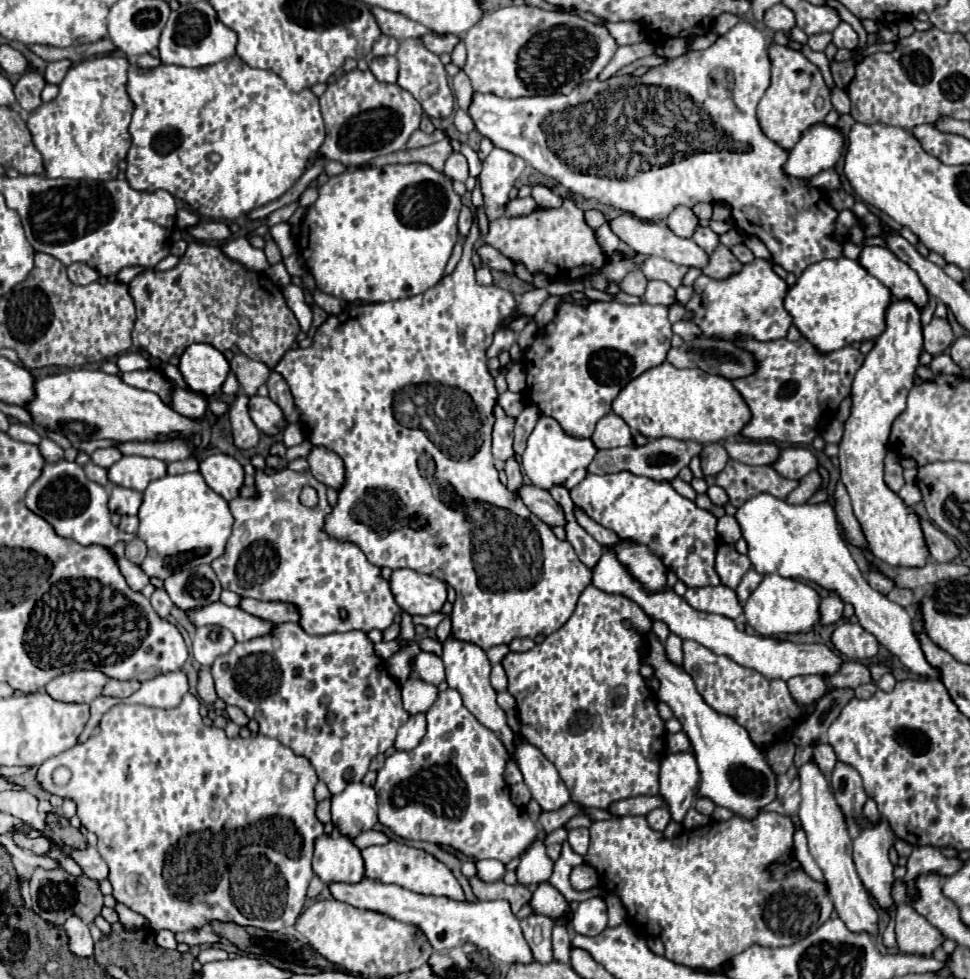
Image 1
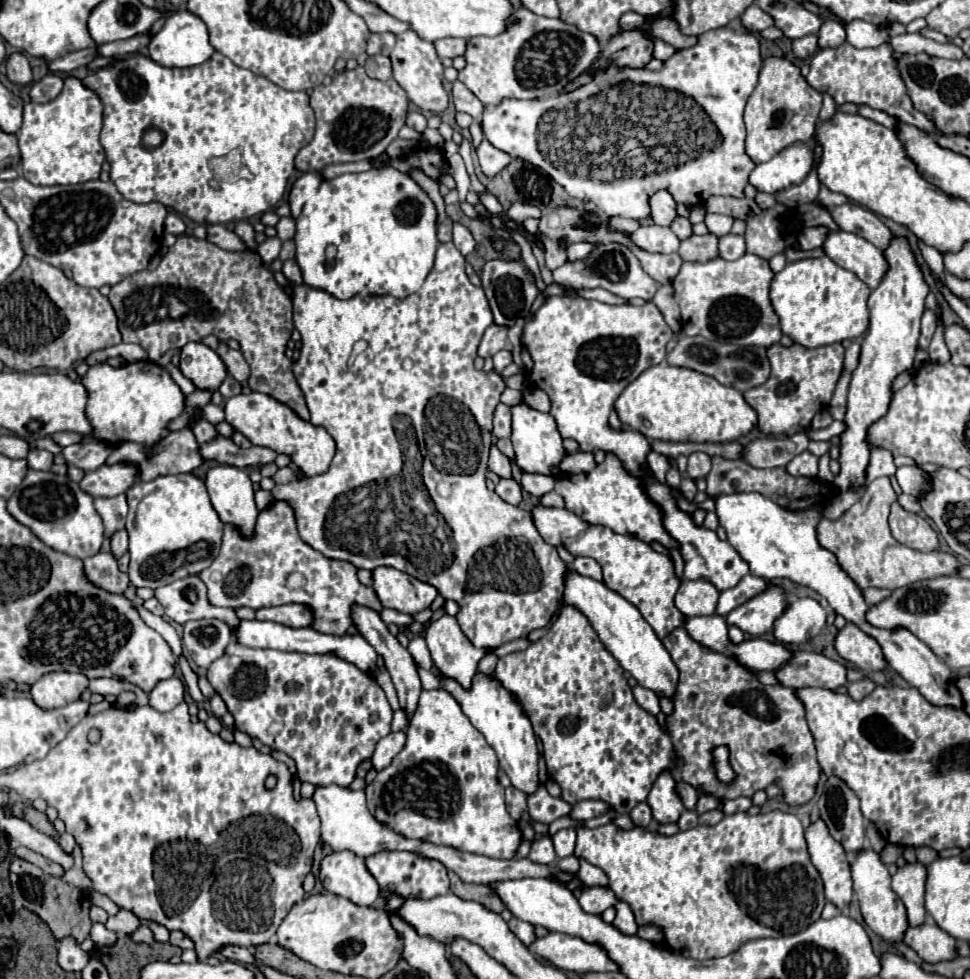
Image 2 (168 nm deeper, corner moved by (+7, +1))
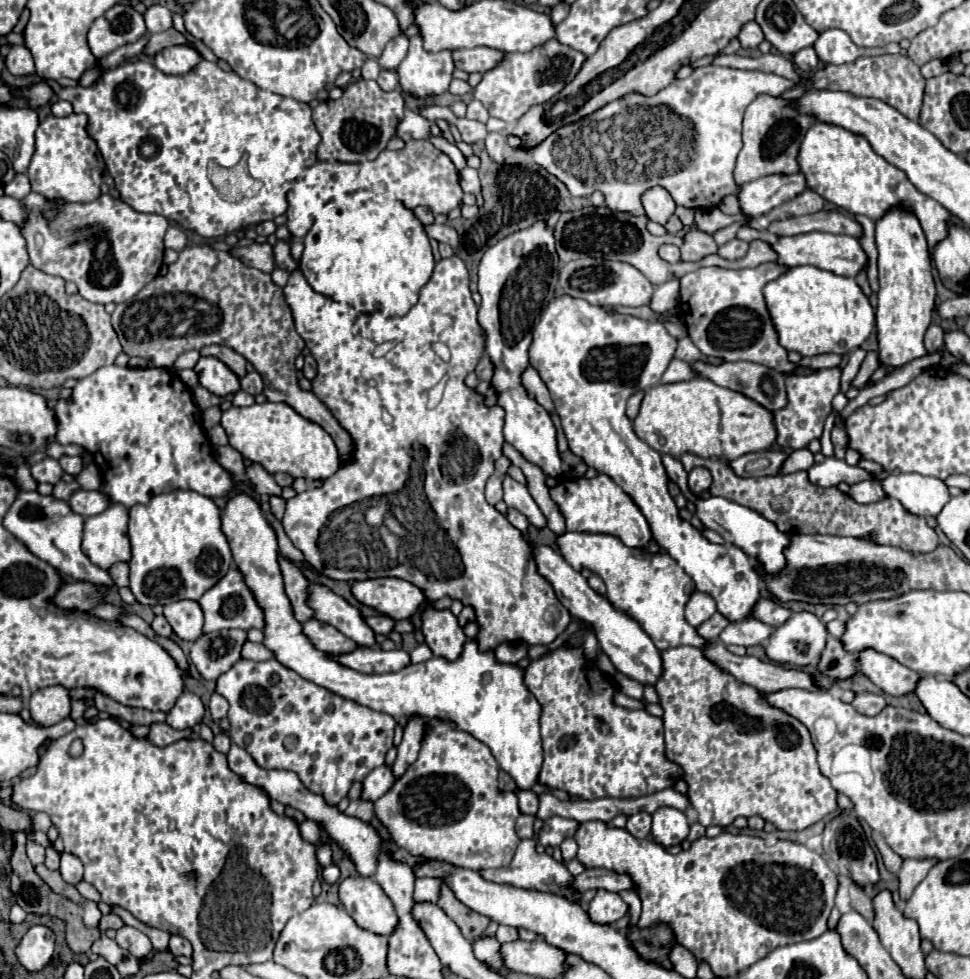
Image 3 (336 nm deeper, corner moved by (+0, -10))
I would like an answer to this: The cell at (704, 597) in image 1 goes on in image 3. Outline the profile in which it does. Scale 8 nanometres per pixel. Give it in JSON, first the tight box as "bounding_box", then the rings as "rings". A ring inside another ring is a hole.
{"bounding_box":[684,591,716,627],"rings":[[[696,591],[690,601],[686,603],[686,611],[684,611],[684,617],[686,621],[692,625],[692,627],[698,627],[702,625],[704,621],[708,621],[712,615],[716,613],[716,603],[710,595],[702,593],[702,591]]]}

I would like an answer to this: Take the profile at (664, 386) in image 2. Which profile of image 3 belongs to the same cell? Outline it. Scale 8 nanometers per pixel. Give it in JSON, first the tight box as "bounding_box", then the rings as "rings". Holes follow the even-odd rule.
{"bounding_box":[634,377,776,459],"rings":[[[704,377],[682,383],[656,385],[646,391],[638,417],[634,419],[636,435],[658,453],[680,457],[692,453],[698,457],[738,459],[752,451],[764,451],[776,441],[772,411],[764,409],[746,395],[720,387]]]}

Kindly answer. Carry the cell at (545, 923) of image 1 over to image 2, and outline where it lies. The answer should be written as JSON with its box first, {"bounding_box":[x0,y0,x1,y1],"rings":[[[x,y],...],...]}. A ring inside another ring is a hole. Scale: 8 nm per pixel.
{"bounding_box":[509,916,537,946],"rings":[[[515,916],[509,920],[509,930],[511,930],[525,946],[533,944],[533,940],[537,938],[537,936],[535,936],[535,926],[533,926],[533,924],[525,924],[523,920],[517,920]]]}

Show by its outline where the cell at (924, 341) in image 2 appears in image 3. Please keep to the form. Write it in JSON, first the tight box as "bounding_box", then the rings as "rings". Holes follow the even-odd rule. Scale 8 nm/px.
{"bounding_box":[924,323,944,353],"rings":[[[932,323],[924,335],[924,347],[928,353],[934,353],[942,347],[942,337],[944,337],[944,329],[936,323]]]}

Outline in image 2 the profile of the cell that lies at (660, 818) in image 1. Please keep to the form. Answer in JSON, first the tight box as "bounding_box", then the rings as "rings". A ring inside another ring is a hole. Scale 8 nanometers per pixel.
{"bounding_box":[629,802,653,828],"rings":[[[647,802],[637,804],[637,806],[631,810],[629,816],[631,816],[631,820],[633,820],[635,826],[643,826],[643,828],[647,828],[647,826],[651,824],[651,820],[653,820],[653,814],[651,814],[651,808],[649,808]]]}

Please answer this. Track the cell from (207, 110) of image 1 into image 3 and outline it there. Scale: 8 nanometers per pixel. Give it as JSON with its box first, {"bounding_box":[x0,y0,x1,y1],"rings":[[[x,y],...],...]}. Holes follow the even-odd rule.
{"bounding_box":[58,59,320,237],"rings":[[[202,59],[192,71],[188,71],[186,75],[166,75],[162,73],[160,69],[156,69],[152,63],[148,61],[128,61],[128,63],[122,63],[120,67],[114,67],[112,71],[106,71],[94,85],[90,87],[66,87],[58,93],[58,99],[66,99],[72,103],[74,111],[76,113],[84,113],[88,115],[88,135],[92,135],[92,139],[96,141],[102,157],[104,157],[104,163],[108,167],[108,173],[112,175],[114,179],[114,185],[116,189],[120,191],[120,197],[124,203],[128,203],[132,209],[140,211],[140,213],[158,213],[158,215],[164,215],[168,221],[174,221],[178,223],[180,227],[184,229],[192,229],[196,231],[198,235],[202,237],[224,237],[228,233],[234,233],[238,229],[244,229],[244,227],[250,227],[250,225],[258,225],[262,221],[268,221],[268,219],[276,219],[278,215],[286,213],[288,209],[288,201],[286,201],[286,193],[290,189],[290,183],[310,165],[316,163],[316,147],[320,143],[320,135],[312,123],[312,109],[306,105],[306,103],[300,103],[292,97],[284,97],[284,95],[276,95],[276,93],[270,93],[270,91],[262,91],[258,89],[254,83],[250,81],[244,81],[240,79],[236,73],[232,71],[224,71],[220,69],[216,63],[210,63],[206,59]],[[144,143],[152,143],[156,149],[152,153],[152,157],[144,157],[142,155],[142,145]],[[248,153],[248,163],[250,163],[250,175],[254,179],[260,179],[264,183],[264,187],[258,191],[258,195],[254,199],[242,199],[242,201],[224,201],[216,189],[212,187],[210,179],[208,179],[208,161],[216,161],[218,165],[222,167],[232,167],[240,161],[240,157]]]}

